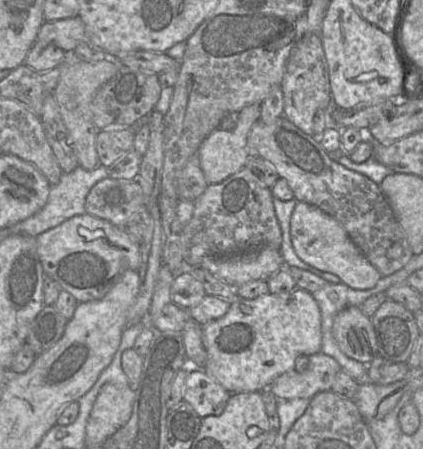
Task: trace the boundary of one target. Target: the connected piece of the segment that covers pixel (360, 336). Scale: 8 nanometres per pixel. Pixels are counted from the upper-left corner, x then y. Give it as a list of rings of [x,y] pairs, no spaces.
[[[349,306],[335,315],[332,335],[339,349],[349,358],[368,365],[378,355],[377,338],[371,318],[363,313],[360,306]]]

